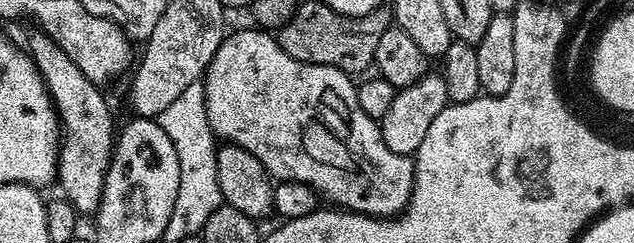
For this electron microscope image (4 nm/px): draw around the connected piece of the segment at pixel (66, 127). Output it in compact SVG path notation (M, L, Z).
M30 28L24 46L36 64L58 112L60 141L57 185L62 185L61 193L77 208L79 215L93 215L102 200L110 157L114 155L114 114L105 96L98 91L101 90L99 83L88 80L88 76L84 76L84 72L80 72L80 68L68 60L68 52L64 52L64 48L60 48L60 44L53 42L43 30Z

